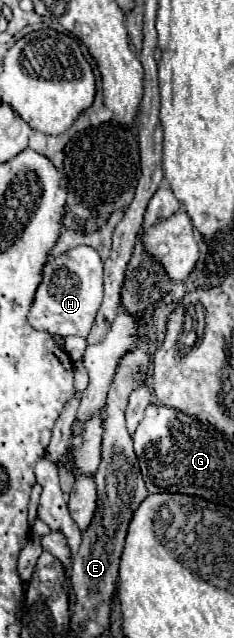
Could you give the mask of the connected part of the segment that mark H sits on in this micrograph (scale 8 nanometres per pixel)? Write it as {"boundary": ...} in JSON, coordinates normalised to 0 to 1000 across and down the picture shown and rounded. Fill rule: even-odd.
{"boundary":[[[338,384],[201,409],[184,422],[184,440],[150,459],[115,503],[141,516],[201,519],[218,525],[372,528],[406,503],[415,484],[432,478],[432,469],[440,469],[440,409],[406,390]]]}

